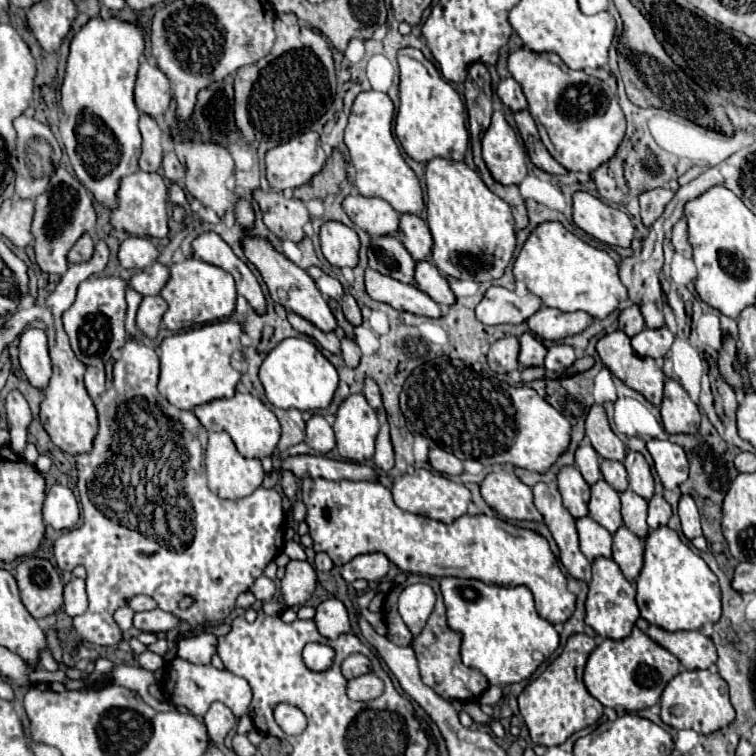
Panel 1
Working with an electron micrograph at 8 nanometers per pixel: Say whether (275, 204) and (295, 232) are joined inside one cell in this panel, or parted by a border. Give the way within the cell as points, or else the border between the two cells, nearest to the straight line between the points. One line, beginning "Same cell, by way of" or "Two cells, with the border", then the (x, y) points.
Same cell, by way of (281, 219)

